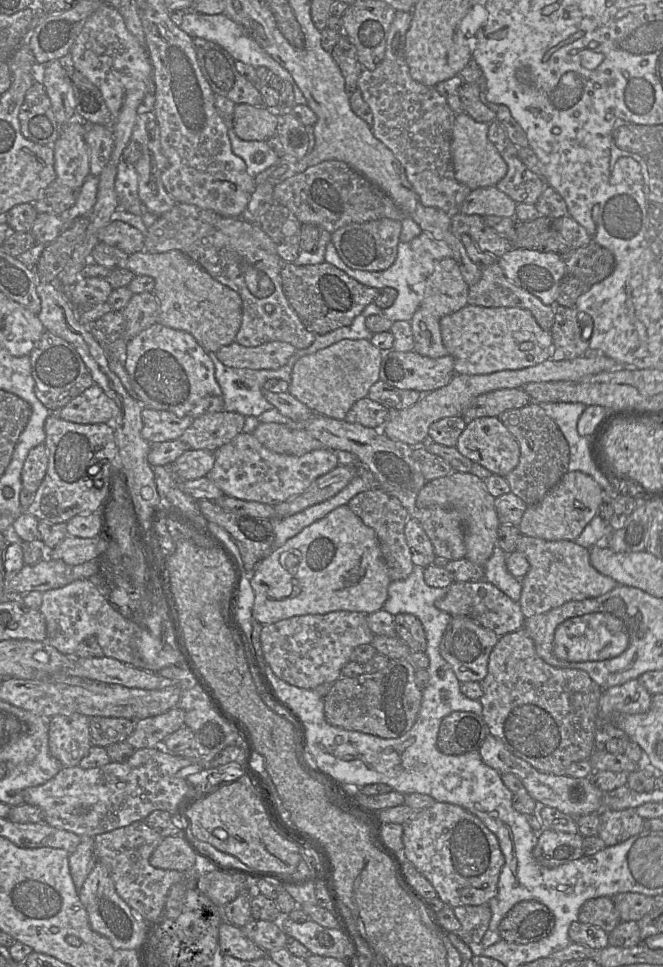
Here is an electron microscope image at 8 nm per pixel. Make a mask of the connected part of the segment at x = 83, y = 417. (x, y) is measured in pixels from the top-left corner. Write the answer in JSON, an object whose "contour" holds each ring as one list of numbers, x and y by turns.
{"contour":[[95,383,57,411,60,418,78,424,112,424,118,413,114,400]]}

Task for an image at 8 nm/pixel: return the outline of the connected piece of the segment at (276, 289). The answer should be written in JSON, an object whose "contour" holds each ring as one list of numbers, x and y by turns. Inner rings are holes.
{"contour":[[176,203,170,211,157,217,147,228,144,251,181,251,201,265,215,280,237,292,242,299,242,321,236,343,245,347,257,347,267,342,280,341,291,344,297,350,305,349,315,341,317,335,305,328,283,292,281,268,286,262,278,254,277,246,260,224,251,223,243,217,224,217,213,210,192,204],[267,304,274,306,271,313,265,311]]}

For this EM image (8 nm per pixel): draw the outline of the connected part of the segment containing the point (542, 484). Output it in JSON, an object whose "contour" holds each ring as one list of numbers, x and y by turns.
{"contour":[[538,402,507,410,499,419,520,446,519,463,505,478,512,493,527,505,534,505,540,502,568,471,569,445,557,424]]}

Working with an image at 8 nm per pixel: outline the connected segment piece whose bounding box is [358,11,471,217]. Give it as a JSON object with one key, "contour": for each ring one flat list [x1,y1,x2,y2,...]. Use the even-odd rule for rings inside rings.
{"contour":[[396,11,388,34,385,58,375,70,362,70,358,79,358,89,373,113,373,134,392,151,402,164,407,179,417,193,420,203,427,207,438,208,453,217,460,213,462,203,471,192,467,186,456,180,454,173,451,143,456,114,435,87,423,85,410,75,405,42,411,21,412,11]]}

